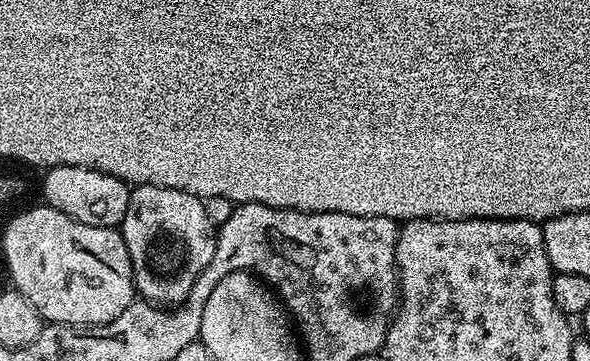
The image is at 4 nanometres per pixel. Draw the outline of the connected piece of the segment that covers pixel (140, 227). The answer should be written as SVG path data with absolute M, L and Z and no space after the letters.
M149 184L135 185L130 191L130 202L124 220L118 226L126 242L126 250L132 263L132 281L141 301L157 306L180 306L190 294L194 282L206 270L210 258L214 258L217 225L206 218L203 199L182 190L170 190Z

